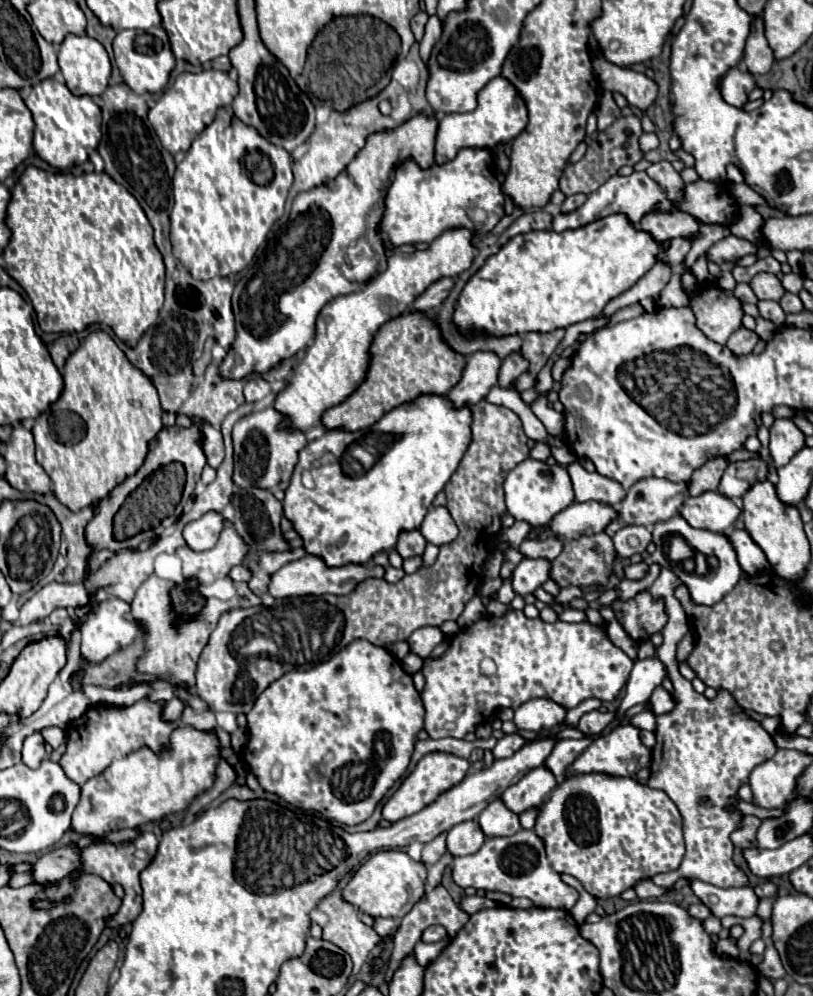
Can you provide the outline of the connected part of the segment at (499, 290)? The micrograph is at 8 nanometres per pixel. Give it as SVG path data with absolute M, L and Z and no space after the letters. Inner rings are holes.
M608 215L572 231L530 231L512 237L496 255L492 255L466 283L454 313L454 323L466 335L488 331L492 335L516 335L526 331L548 333L596 317L610 299L628 291L636 281L652 269L660 245L648 231L636 227L626 215Z

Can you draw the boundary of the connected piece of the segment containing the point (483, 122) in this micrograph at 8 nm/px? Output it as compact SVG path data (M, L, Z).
M498 75L496 79L490 79L480 89L478 105L474 111L444 115L444 119L440 121L438 133L436 133L436 163L450 161L462 147L492 149L498 143L510 143L526 127L526 123L528 123L528 111L526 111L524 99L516 91L516 87L508 83L508 79Z

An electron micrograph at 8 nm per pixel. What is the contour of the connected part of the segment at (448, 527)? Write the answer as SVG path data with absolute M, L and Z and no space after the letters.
M432 507L420 525L420 533L432 545L446 545L458 537L458 527L446 507Z

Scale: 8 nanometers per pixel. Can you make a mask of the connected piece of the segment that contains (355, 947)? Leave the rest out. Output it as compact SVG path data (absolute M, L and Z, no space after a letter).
M338 889L332 891L332 895L324 897L318 903L318 909L328 915L328 923L324 925L322 937L332 941L352 957L356 975L360 967L368 961L372 949L380 941L380 935L358 919L358 909L346 903L340 897Z

